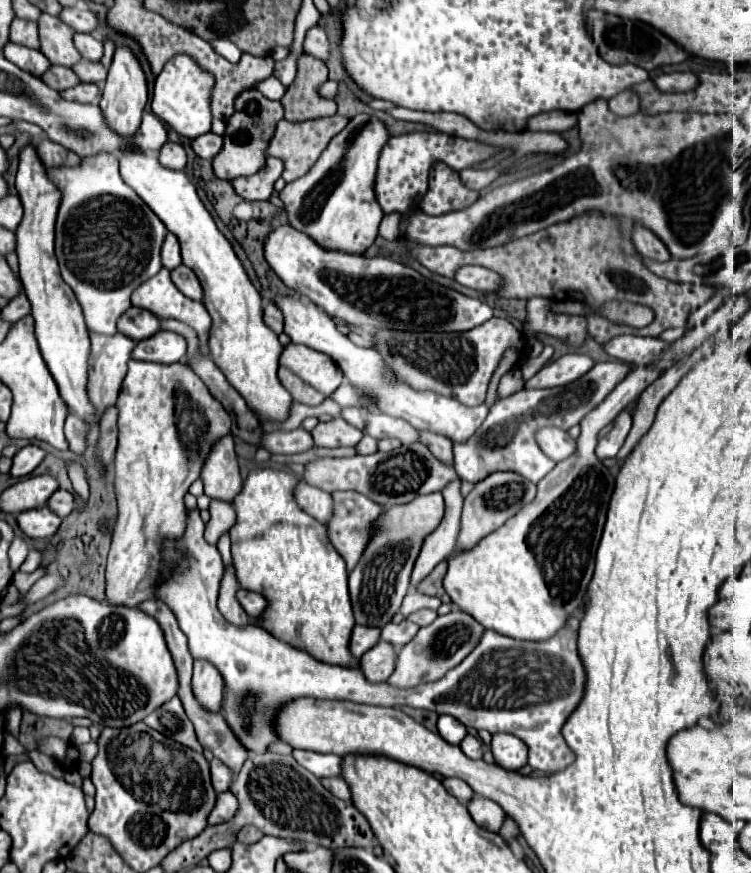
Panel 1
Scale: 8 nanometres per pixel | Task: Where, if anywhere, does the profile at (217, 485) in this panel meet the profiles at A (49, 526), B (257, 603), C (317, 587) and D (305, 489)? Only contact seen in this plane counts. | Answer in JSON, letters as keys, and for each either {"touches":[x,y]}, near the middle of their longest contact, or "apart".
{"A":"apart","B":"apart","C":{"touches":[239,490]},"D":"apart"}

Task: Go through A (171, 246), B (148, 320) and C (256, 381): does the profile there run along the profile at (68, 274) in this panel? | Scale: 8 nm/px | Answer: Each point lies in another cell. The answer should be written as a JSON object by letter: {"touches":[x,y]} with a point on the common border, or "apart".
{"A":{"touches":[161,250]},"B":{"touches":[121,316]},"C":{"touches":[138,195]}}

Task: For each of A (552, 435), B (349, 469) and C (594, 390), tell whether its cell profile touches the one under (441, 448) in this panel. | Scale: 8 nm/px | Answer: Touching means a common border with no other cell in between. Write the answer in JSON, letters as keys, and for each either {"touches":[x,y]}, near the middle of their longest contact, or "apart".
{"A":"apart","B":{"touches":[434,454]},"C":{"touches":[452,452]}}

